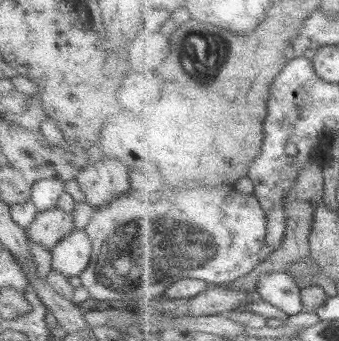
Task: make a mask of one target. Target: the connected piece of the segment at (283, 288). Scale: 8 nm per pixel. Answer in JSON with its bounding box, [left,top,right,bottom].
[260,273,305,316]

